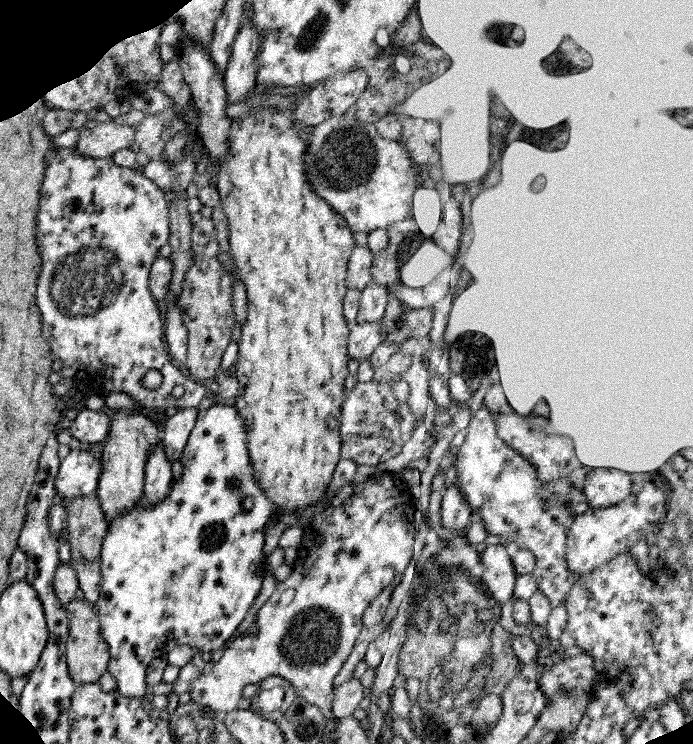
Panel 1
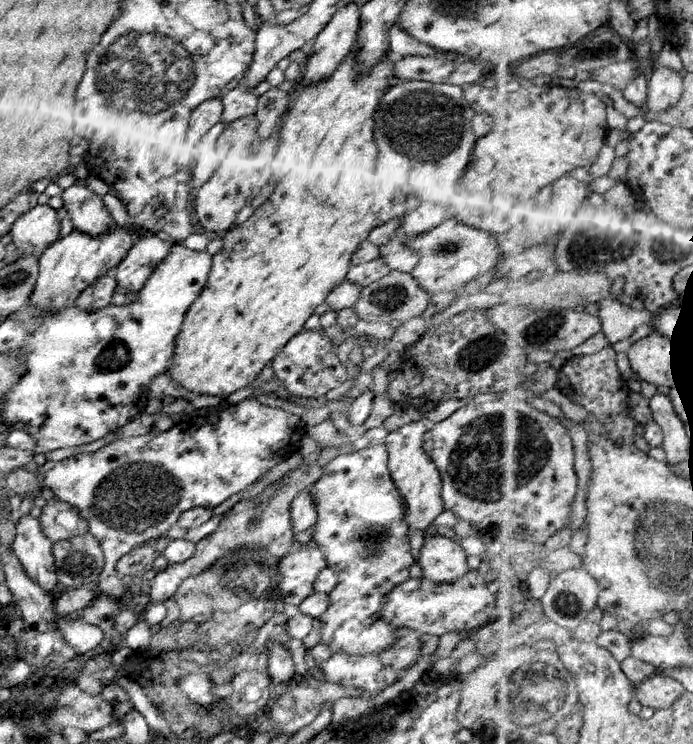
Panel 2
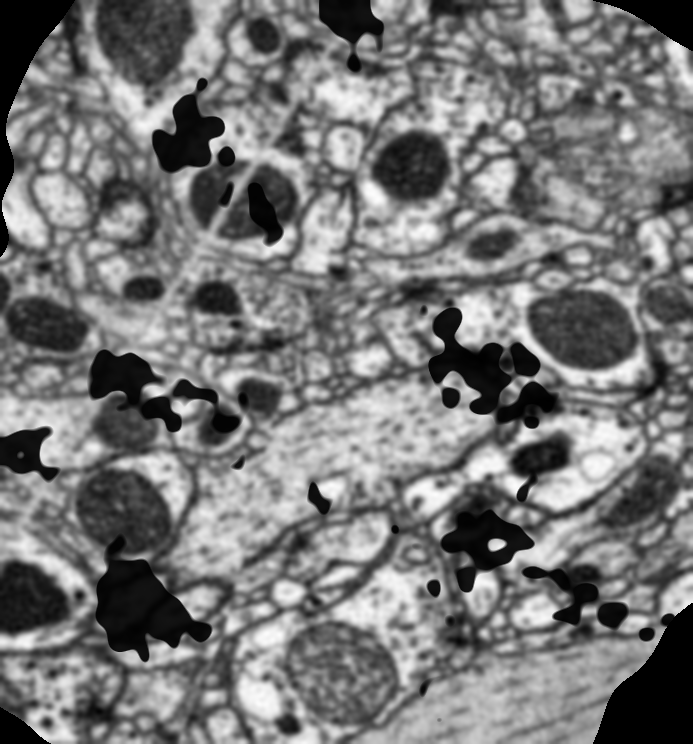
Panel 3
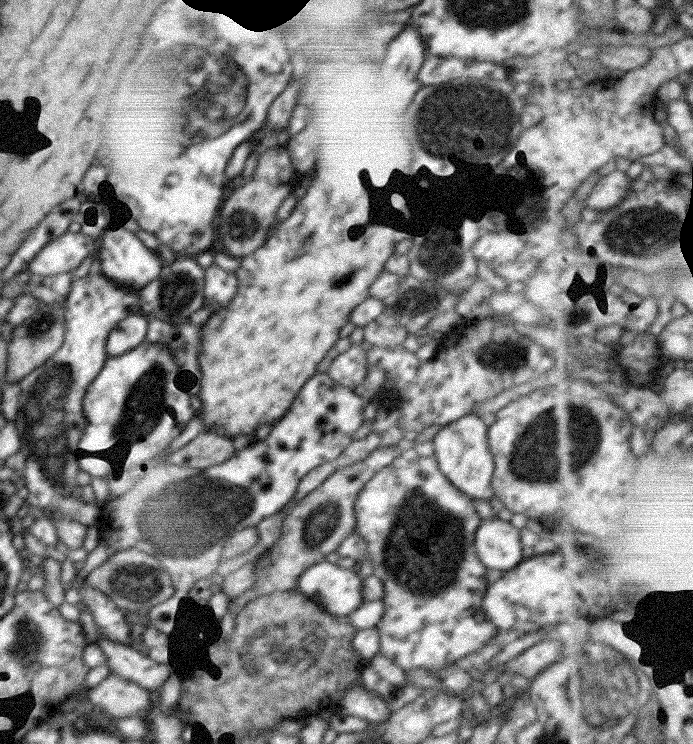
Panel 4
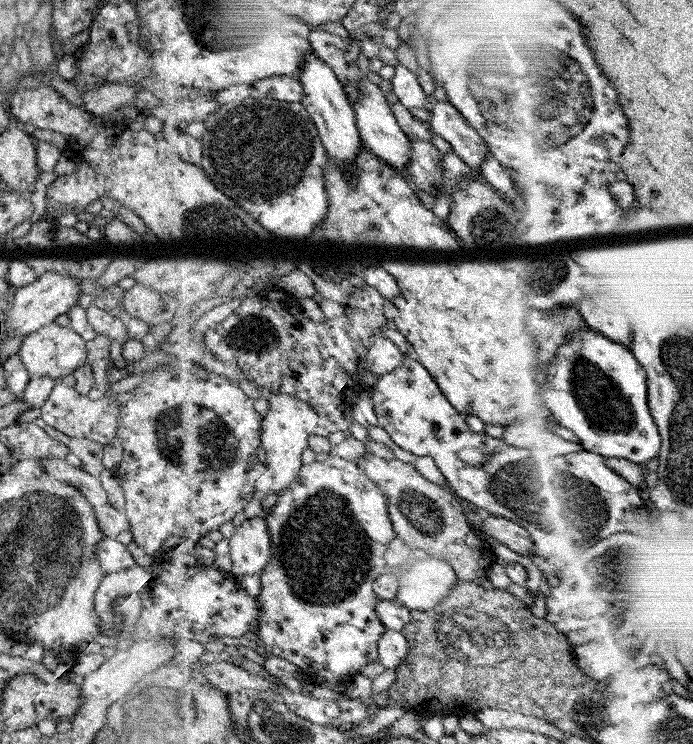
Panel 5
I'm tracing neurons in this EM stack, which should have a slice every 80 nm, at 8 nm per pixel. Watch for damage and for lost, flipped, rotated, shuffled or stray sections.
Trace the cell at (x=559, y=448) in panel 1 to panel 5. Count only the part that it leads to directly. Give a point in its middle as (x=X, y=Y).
(x=290, y=433)

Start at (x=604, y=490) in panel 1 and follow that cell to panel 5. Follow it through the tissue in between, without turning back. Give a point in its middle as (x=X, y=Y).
(x=250, y=544)

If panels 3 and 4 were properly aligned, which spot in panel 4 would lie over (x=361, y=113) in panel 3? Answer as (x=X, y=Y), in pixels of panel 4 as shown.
(x=507, y=586)

